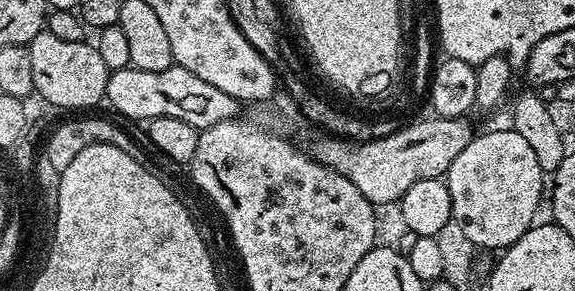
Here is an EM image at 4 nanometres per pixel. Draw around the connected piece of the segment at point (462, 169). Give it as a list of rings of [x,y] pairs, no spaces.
[[[505,127],[505,129],[492,129],[489,133],[477,132],[473,136],[470,143],[466,143],[464,148],[458,155],[458,159],[454,159],[454,163],[450,163],[446,174],[448,190],[450,191],[450,203],[452,204],[452,221],[460,224],[460,233],[465,237],[469,246],[481,249],[496,249],[495,251],[503,251],[512,246],[518,239],[522,239],[522,235],[526,235],[526,231],[531,229],[537,220],[536,212],[540,209],[540,200],[546,197],[546,170],[538,163],[538,155],[534,155],[534,151],[530,147],[530,143],[526,143],[526,139],[522,139],[522,135],[518,135],[515,129]]]

